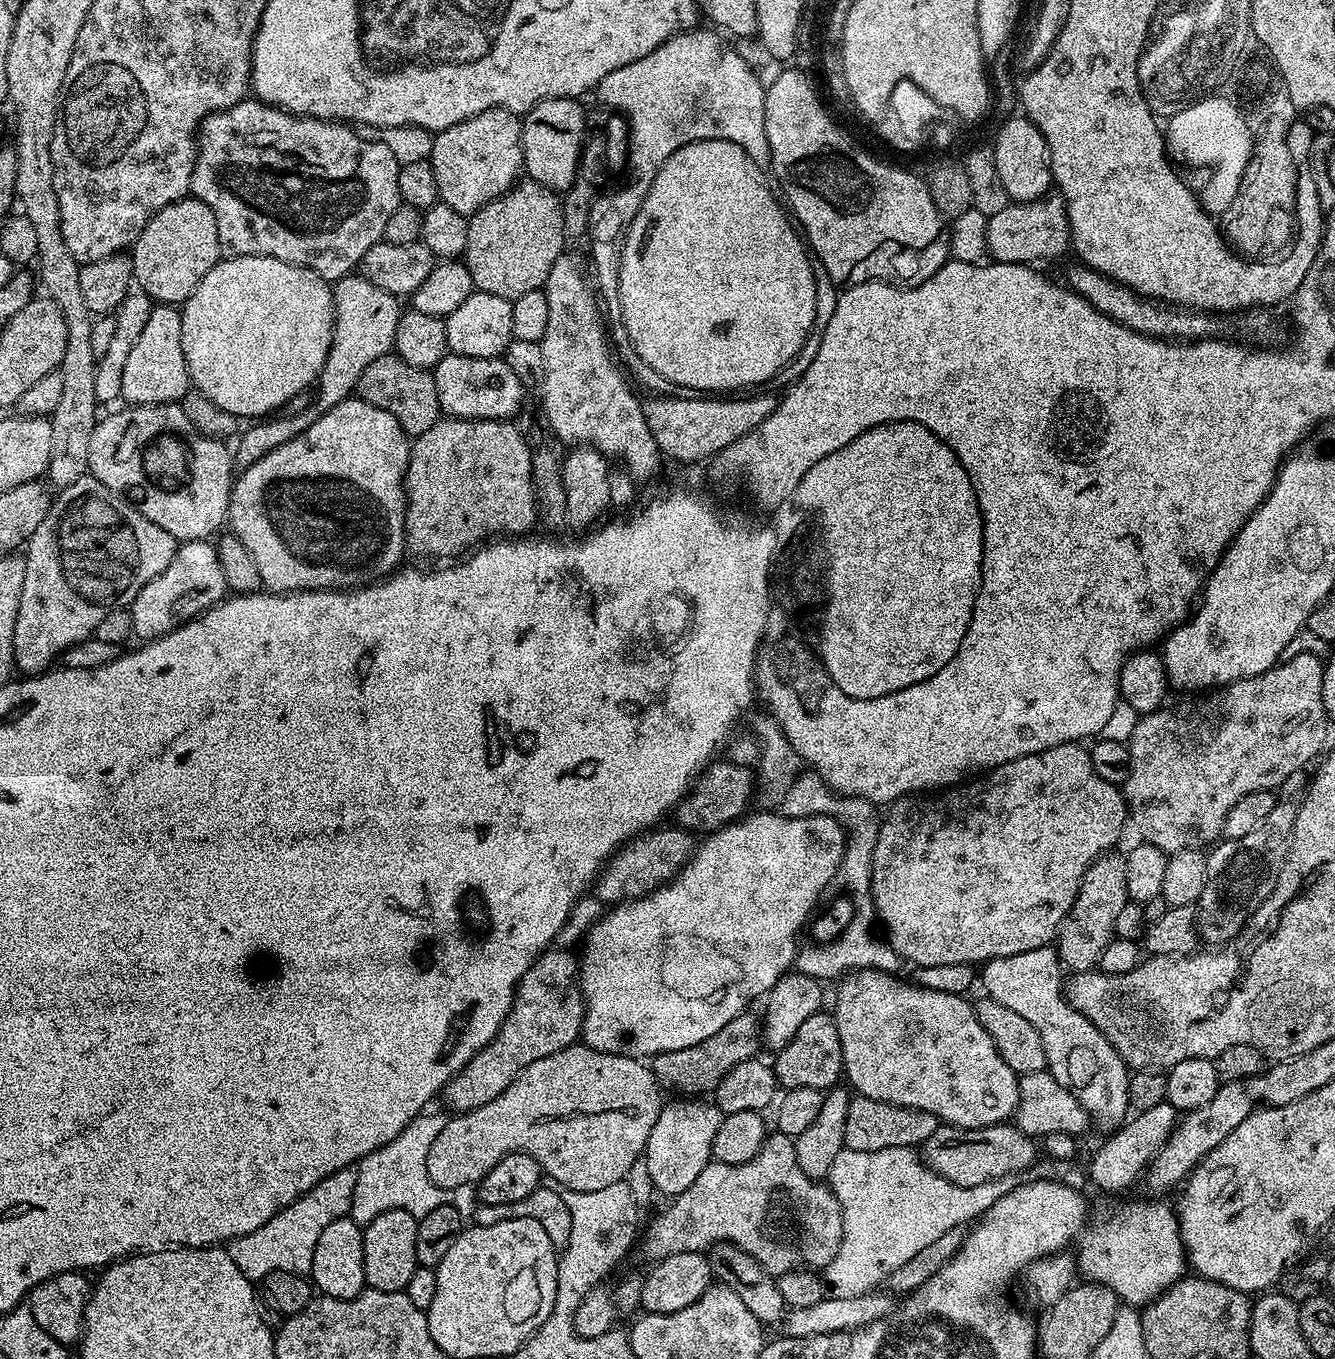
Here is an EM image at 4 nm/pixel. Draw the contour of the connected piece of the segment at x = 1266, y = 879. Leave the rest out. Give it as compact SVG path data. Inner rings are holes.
M1303 771L1295 772L1294 774L1290 774L1290 778L1286 778L1286 782L1282 782L1280 784L1274 810L1270 810L1270 814L1266 814L1266 822L1262 822L1262 826L1260 828L1250 830L1250 834L1246 834L1246 838L1242 838L1241 840L1229 840L1227 838L1221 839L1219 843L1217 843L1215 847L1213 847L1211 851L1207 853L1208 865L1206 866L1206 886L1202 890L1202 894L1200 895L1198 901L1198 927L1200 930L1201 941L1207 942L1207 940L1209 940L1209 942L1212 943L1209 945L1212 946L1227 945L1229 942L1232 942L1232 939L1235 941L1237 937L1239 937L1240 929L1253 919L1251 916L1254 915L1260 907L1263 905L1265 906L1268 895L1270 895L1270 893L1274 890L1274 886L1278 882L1278 872L1280 871L1282 865L1284 865L1285 860L1288 858L1288 846L1292 838L1292 827L1298 818L1298 810L1302 806L1305 791L1310 783L1309 777L1304 775L1305 773Z

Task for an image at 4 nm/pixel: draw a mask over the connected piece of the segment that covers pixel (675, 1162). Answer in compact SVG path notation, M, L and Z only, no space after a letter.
M676 1098L673 1104L665 1103L661 1107L658 1118L654 1122L654 1130L650 1130L650 1138L644 1147L643 1159L646 1162L646 1170L650 1170L650 1182L657 1193L660 1192L667 1198L675 1198L682 1194L702 1174L702 1170L712 1160L712 1143L714 1134L718 1130L722 1113L715 1103L704 1098Z

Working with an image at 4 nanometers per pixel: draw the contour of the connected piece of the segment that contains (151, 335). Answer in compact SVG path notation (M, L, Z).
M156 304L138 342L130 349L126 367L122 369L123 403L128 406L137 404L174 404L190 391L186 354L182 354L182 318L180 308L171 304Z

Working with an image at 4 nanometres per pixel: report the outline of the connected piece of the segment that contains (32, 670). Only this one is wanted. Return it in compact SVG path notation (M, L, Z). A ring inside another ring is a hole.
M90 474L78 478L69 488L53 499L52 509L42 518L42 526L34 530L23 553L26 562L26 582L22 582L22 598L18 602L18 618L14 622L15 667L24 674L39 674L53 667L52 659L70 646L89 639L98 622L115 608L128 608L132 600L174 558L178 542L162 526L154 526L144 515L111 492Z

